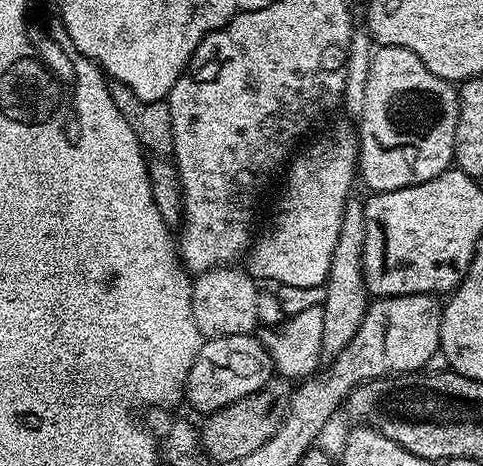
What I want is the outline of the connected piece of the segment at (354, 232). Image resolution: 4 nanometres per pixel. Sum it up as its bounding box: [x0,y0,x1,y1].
[321,196,369,358]

